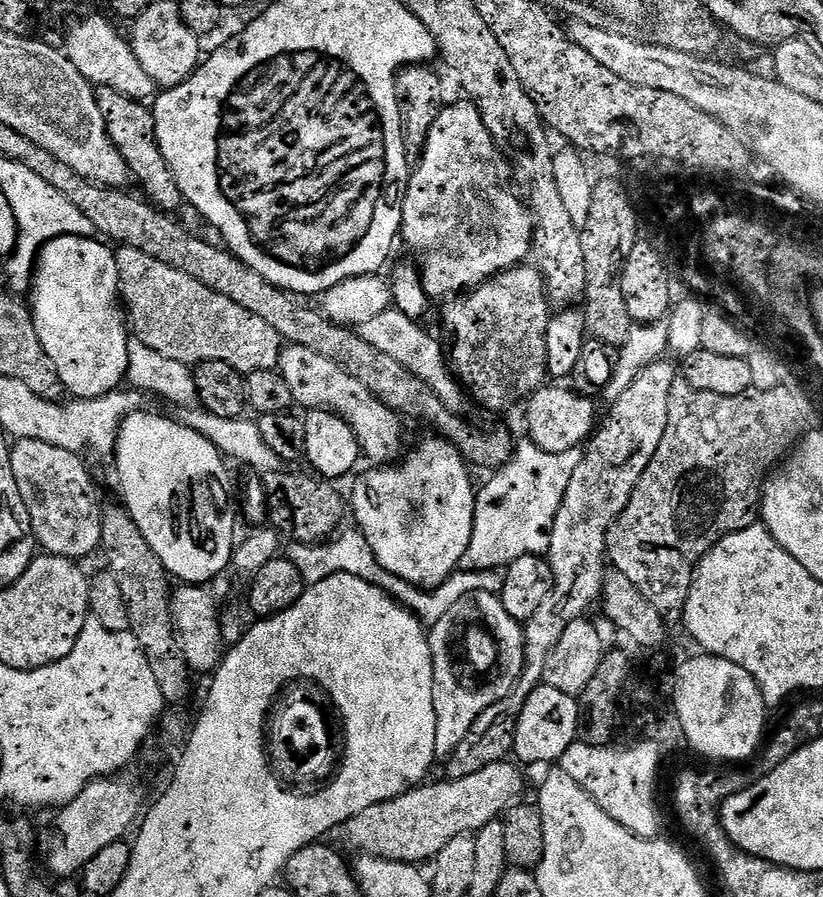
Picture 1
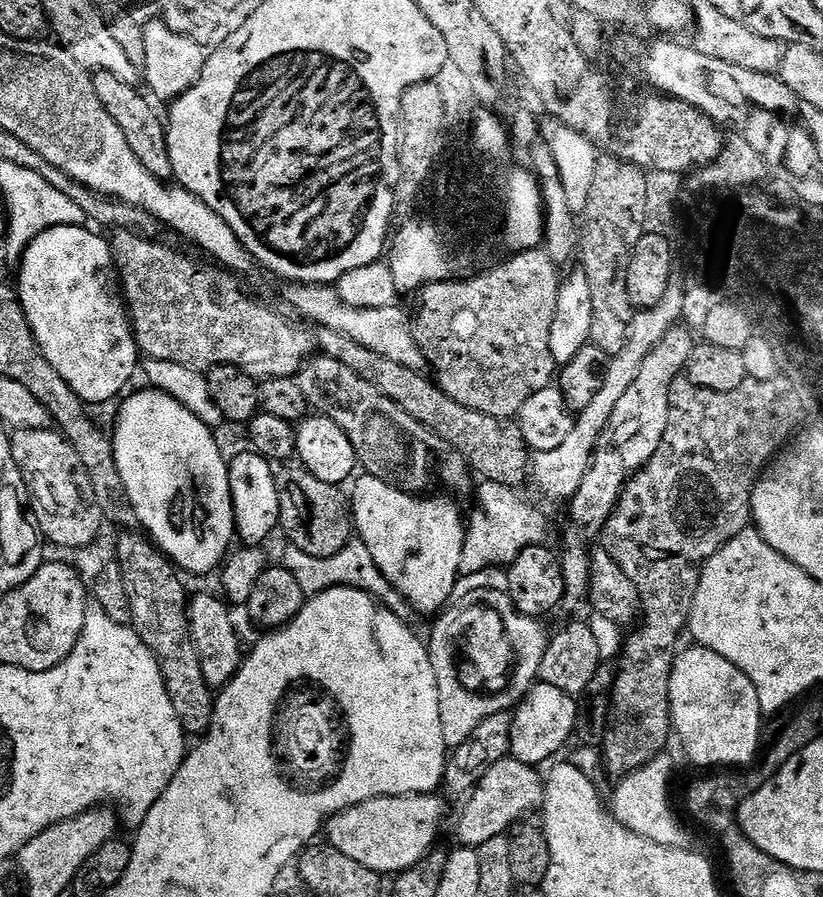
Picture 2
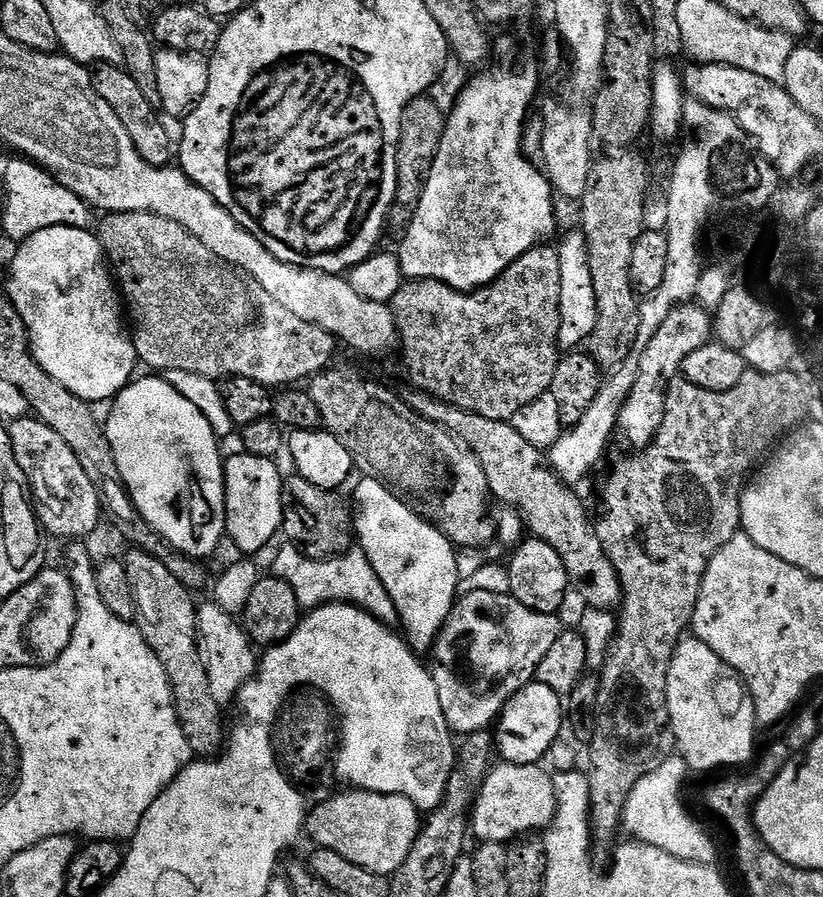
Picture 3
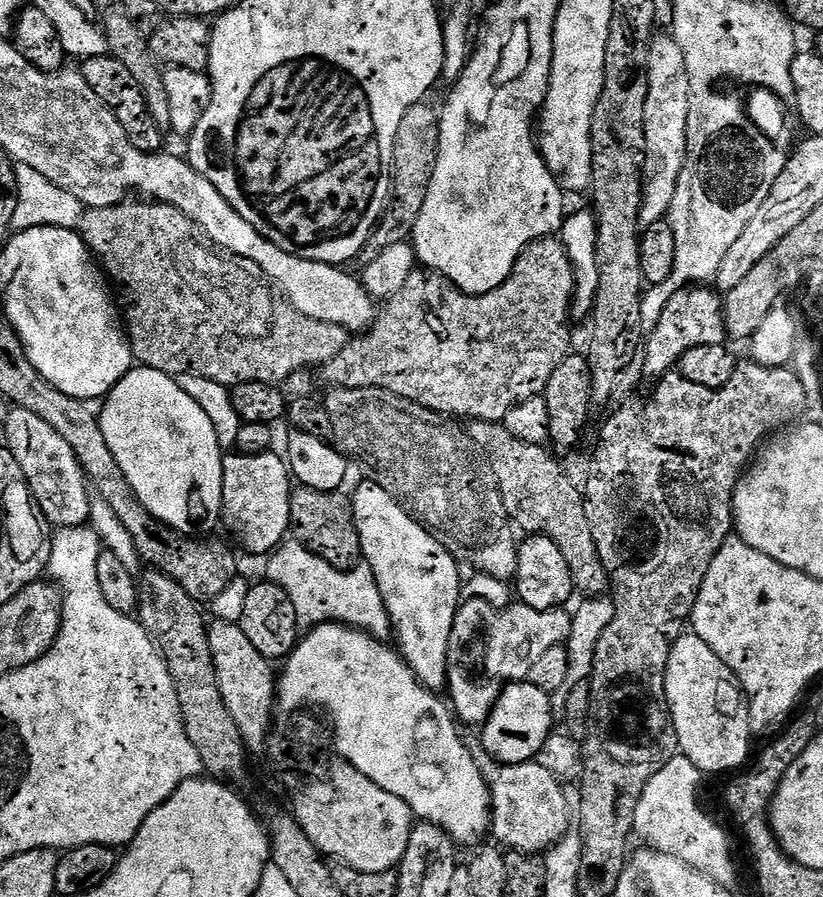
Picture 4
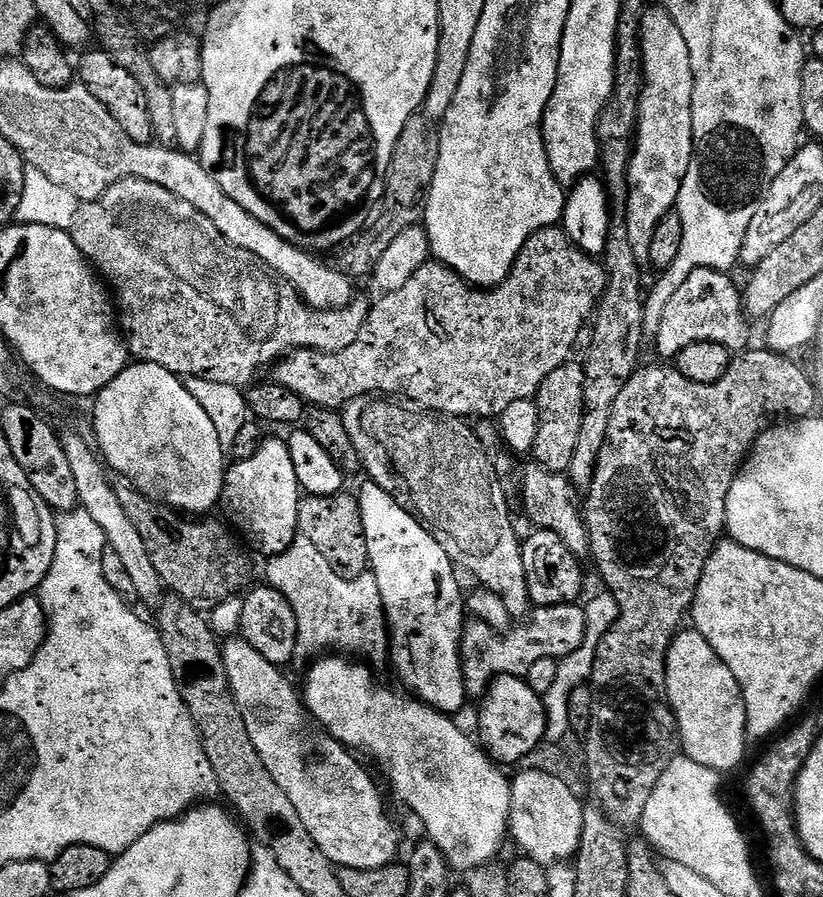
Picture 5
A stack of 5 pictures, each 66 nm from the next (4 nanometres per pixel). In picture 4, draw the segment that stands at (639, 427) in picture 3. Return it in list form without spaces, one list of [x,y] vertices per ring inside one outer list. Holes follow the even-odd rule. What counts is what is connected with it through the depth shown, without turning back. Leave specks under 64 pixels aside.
[[[689,286],[678,290],[666,302],[662,318],[658,318],[658,326],[654,326],[654,330],[647,333],[646,343],[642,348],[644,372],[649,376],[649,381],[655,382],[679,365],[686,350],[694,350],[694,346],[723,344],[727,336],[724,301],[715,287]]]

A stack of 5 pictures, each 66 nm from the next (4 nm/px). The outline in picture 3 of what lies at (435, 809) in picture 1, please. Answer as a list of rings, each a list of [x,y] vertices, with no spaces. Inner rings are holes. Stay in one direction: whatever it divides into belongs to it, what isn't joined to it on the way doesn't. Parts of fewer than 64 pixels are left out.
[[[497,763],[484,777],[470,808],[471,835],[476,835],[480,842],[507,845],[525,834],[538,833],[539,828],[547,829],[556,816],[552,778],[553,773],[540,764]],[[344,790],[329,800],[324,800],[316,809],[306,816],[306,832],[312,835],[313,845],[332,850],[346,858],[347,862],[356,863],[376,875],[391,877],[406,862],[410,850],[420,833],[422,823],[421,809],[417,808],[410,798],[394,794],[378,794],[377,792],[361,792],[359,790]]]

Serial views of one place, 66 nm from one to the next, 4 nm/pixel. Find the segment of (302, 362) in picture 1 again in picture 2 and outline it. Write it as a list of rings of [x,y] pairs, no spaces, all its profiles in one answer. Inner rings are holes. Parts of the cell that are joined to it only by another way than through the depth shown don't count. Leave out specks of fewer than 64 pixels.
[[[323,354],[313,355],[300,369],[298,379],[309,409],[316,411],[317,408],[321,417],[334,421],[346,438],[350,438],[359,467],[364,467],[367,475],[395,484],[403,492],[424,494],[431,489],[428,487],[432,484],[432,467],[436,464],[441,482],[453,488],[448,490],[453,493],[473,491],[474,473],[461,452],[454,452],[445,440],[410,418],[398,402],[386,398],[382,390],[374,390],[370,382],[358,378],[358,374],[342,366],[342,362]]]

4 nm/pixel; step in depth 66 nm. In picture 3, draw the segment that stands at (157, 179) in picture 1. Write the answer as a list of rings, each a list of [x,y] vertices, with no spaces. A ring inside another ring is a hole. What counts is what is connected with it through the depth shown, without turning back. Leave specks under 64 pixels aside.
[[[101,64],[92,72],[92,83],[96,86],[96,93],[112,107],[114,114],[118,114],[122,126],[126,126],[126,134],[130,134],[130,142],[134,142],[138,154],[142,154],[150,166],[169,167],[174,160],[174,136],[172,140],[164,125],[165,117],[158,111],[157,105],[142,94],[142,86],[134,82],[128,69],[119,64]]]

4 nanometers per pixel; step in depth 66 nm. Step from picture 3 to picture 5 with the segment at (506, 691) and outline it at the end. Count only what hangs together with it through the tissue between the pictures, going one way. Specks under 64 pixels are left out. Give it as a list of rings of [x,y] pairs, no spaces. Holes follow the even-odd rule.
[[[579,603],[550,605],[537,607],[527,617],[526,622],[519,628],[513,627],[506,633],[496,632],[487,625],[483,618],[469,619],[464,626],[464,633],[460,639],[460,664],[464,668],[464,691],[472,689],[472,670],[478,672],[482,691],[487,692],[492,681],[499,676],[527,677],[530,666],[538,662],[538,658],[557,658],[578,651],[586,638],[586,614]]]

